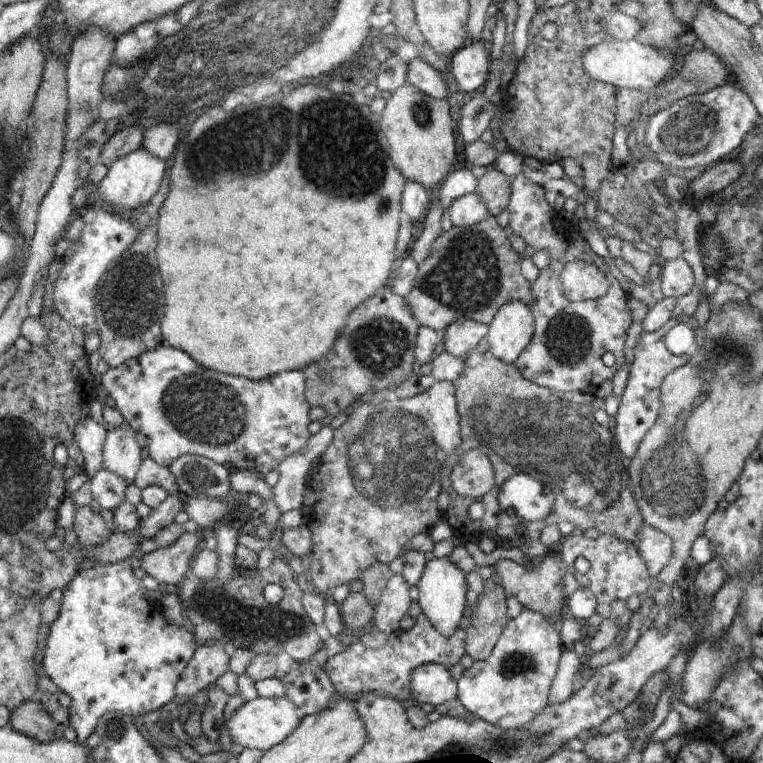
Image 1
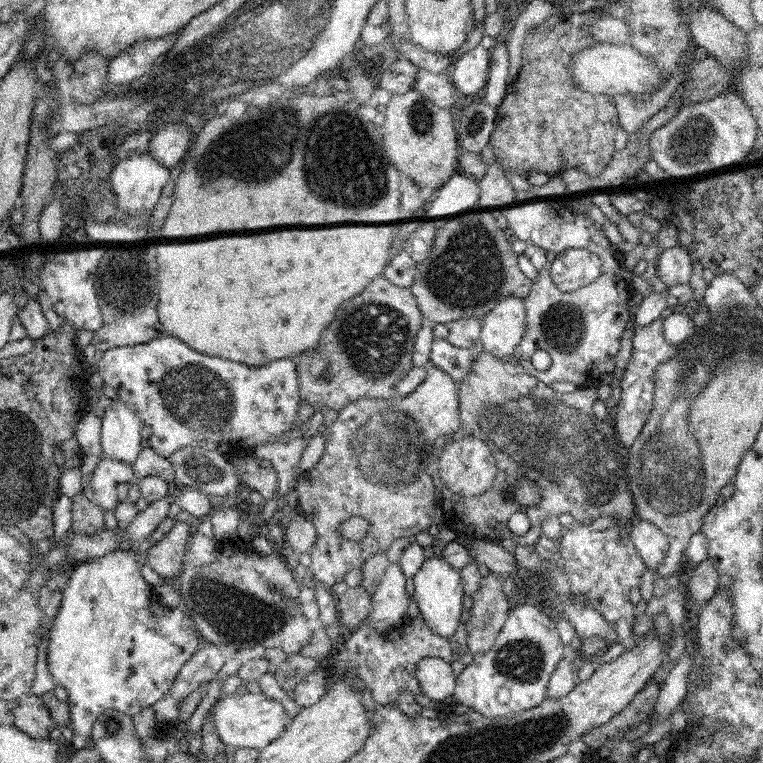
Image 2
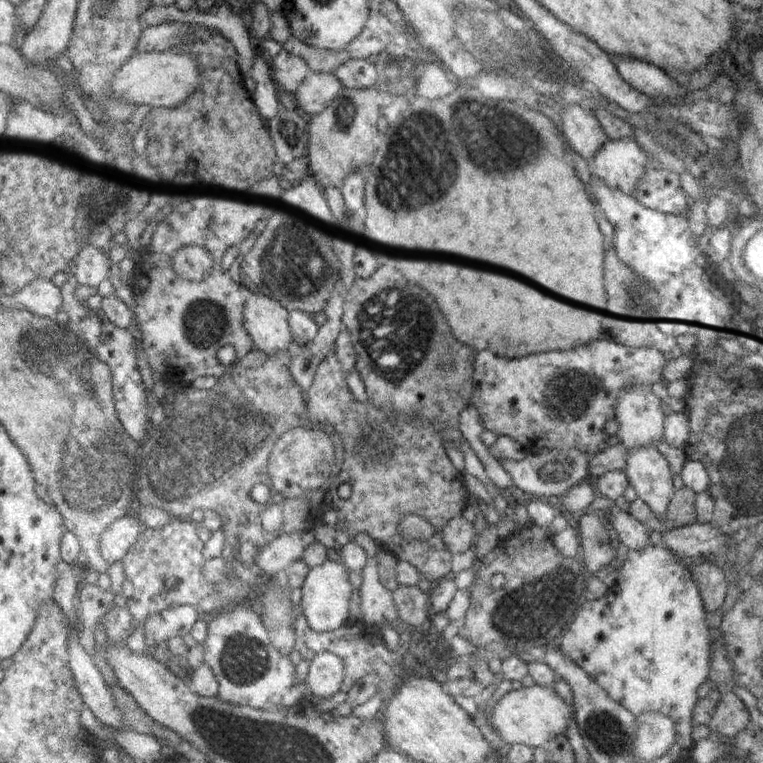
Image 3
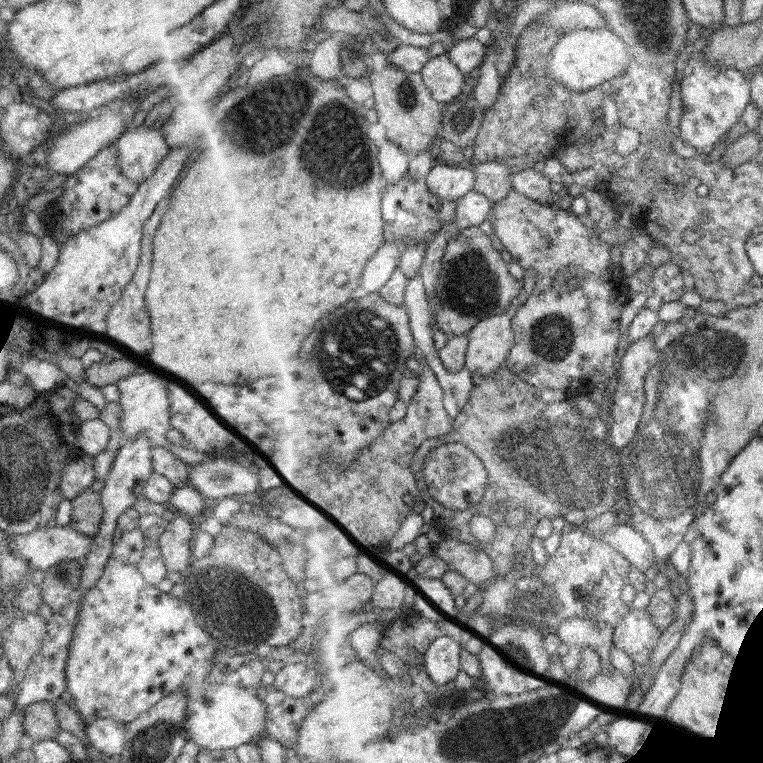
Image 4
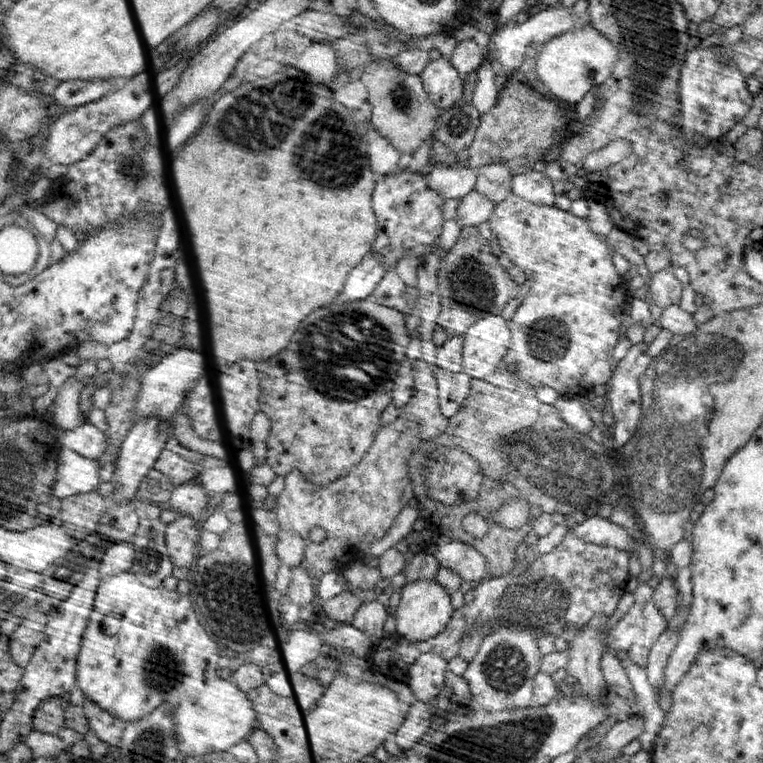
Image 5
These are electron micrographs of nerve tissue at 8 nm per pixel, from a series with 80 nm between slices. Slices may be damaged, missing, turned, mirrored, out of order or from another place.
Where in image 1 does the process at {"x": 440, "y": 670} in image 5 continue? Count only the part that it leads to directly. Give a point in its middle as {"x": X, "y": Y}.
{"x": 432, "y": 683}

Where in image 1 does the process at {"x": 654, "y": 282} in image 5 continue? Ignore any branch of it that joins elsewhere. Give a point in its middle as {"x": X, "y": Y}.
{"x": 678, "y": 277}

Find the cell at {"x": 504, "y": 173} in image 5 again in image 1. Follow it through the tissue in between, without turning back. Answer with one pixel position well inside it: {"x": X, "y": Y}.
{"x": 495, "y": 190}

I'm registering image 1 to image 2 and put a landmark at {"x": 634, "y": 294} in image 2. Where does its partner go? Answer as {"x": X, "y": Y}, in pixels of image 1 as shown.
{"x": 636, "y": 306}

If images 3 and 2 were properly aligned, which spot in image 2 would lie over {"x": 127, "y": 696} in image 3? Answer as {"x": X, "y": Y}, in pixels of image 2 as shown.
{"x": 636, "y": 698}

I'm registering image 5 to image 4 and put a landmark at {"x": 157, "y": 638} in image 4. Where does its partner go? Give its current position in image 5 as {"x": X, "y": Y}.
{"x": 163, "y": 638}

